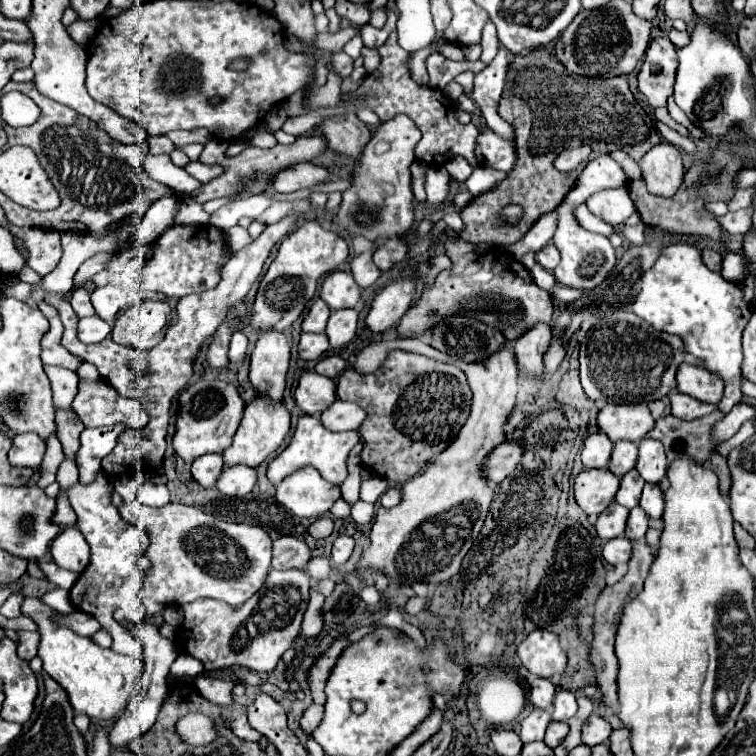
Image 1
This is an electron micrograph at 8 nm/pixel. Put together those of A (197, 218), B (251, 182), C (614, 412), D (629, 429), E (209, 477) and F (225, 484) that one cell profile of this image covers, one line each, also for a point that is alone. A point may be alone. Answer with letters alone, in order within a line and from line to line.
A
B
C D
E
F

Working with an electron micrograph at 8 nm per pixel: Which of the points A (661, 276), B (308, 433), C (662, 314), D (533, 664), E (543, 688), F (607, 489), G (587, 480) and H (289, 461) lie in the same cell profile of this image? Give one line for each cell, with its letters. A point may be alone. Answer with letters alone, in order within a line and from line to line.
A C
B H
D
E
F G

